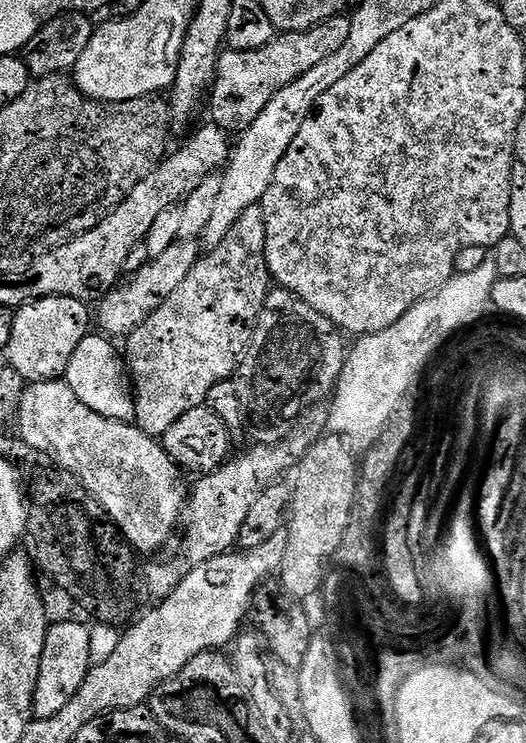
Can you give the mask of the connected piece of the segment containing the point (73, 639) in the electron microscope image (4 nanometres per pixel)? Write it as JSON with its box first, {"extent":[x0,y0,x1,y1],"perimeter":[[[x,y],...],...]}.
{"extent":[32,622,93,720],"perimeter":[[[56,622],[48,629],[32,699],[35,719],[49,720],[57,716],[76,697],[82,682],[88,677],[88,669],[93,667],[91,634],[82,625],[70,623]]]}

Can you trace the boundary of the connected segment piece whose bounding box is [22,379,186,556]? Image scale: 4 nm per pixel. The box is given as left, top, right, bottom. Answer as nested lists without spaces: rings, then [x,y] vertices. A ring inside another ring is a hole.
[[[63,379],[33,383],[23,395],[22,408],[24,411],[22,416],[22,432],[32,432],[32,422],[36,420],[36,422],[38,422],[38,426],[40,426],[40,422],[44,422],[44,418],[40,418],[40,416],[46,416],[48,449],[51,449],[51,453],[59,459],[60,464],[67,465],[67,467],[73,470],[73,472],[79,473],[80,477],[83,477],[83,480],[87,481],[88,486],[92,488],[98,496],[100,496],[100,500],[104,501],[104,505],[107,505],[112,516],[114,516],[116,520],[123,525],[128,536],[135,541],[135,544],[138,546],[136,552],[139,553],[140,556],[152,556],[155,552],[162,551],[163,548],[171,542],[172,535],[174,535],[175,532],[177,535],[178,529],[182,524],[182,517],[186,505],[186,490],[184,492],[184,484],[180,481],[180,476],[182,477],[181,469],[177,468],[176,463],[174,463],[174,461],[164,453],[164,445],[159,439],[157,439],[157,437],[148,436],[141,428],[137,428],[135,423],[124,424],[122,421],[114,421],[106,417],[99,416],[94,412],[94,410],[90,410],[88,406],[84,406],[82,402],[78,400],[74,391]]]

